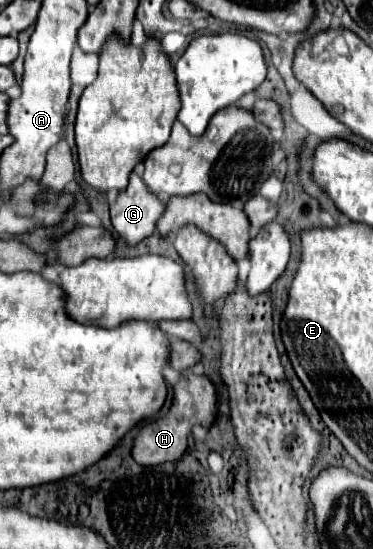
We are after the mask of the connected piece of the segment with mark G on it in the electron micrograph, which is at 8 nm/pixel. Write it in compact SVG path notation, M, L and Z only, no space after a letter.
M133 173L127 189L121 191L111 205L113 229L127 245L137 245L153 235L155 223L159 215L163 215L163 207L165 203L147 189L137 173Z

